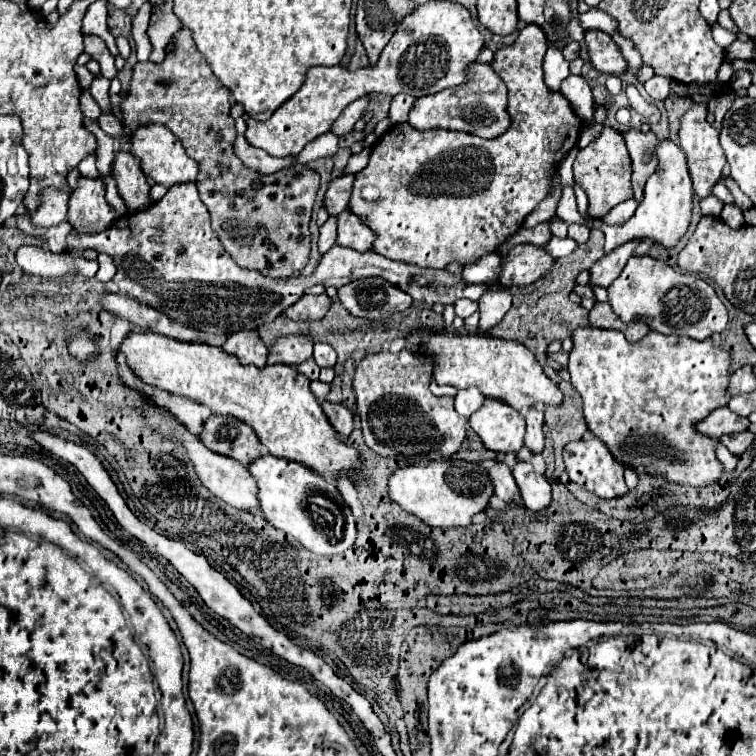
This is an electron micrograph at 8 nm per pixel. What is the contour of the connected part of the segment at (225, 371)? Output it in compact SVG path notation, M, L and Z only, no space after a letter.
M130 333L120 351L138 379L174 395L194 399L212 409L214 415L230 415L250 425L260 443L274 457L300 461L324 477L348 475L358 467L358 451L336 439L318 399L310 391L310 381L292 365L242 365L222 347L206 343L174 341L156 333Z

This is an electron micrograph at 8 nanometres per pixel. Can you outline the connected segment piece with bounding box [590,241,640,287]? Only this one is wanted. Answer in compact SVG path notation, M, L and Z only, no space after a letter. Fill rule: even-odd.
M630 241L626 245L620 245L618 249L610 251L608 255L604 255L602 259L598 259L592 267L590 267L590 273L592 273L592 283L596 285L602 285L602 287L608 287L624 269L626 261L632 257L634 249L640 245L640 241Z

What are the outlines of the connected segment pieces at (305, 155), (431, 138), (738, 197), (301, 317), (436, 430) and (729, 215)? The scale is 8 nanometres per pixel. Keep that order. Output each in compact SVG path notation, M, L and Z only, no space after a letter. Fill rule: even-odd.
M324 133L320 137L316 137L314 141L310 141L296 157L296 163L308 163L314 159L322 159L322 157L332 157L338 151L338 137L334 133Z
M526 25L526 27L520 29L520 33L518 33L518 37L512 45L504 45L498 51L494 51L494 61L490 63L490 67L500 75L500 79L508 87L508 115L512 119L510 127L502 135L498 135L496 139L482 139L482 137L476 137L476 135L470 135L470 133L448 131L448 129L418 131L408 123L400 123L400 125L390 127L388 133L382 139L376 141L368 165L360 173L356 173L354 191L352 191L352 197L350 197L350 211L356 213L378 237L376 243L374 243L376 253L380 253L388 259L394 259L394 261L402 261L402 263L418 265L418 267L430 267L430 269L444 269L448 263L460 263L460 265L466 267L474 261L478 261L478 257L484 257L484 255L498 251L498 247L520 229L524 217L530 215L550 195L552 177L556 173L558 159L562 161L566 157L566 153L576 145L580 131L584 127L584 121L582 121L582 117L576 117L570 101L566 101L566 97L562 93L546 87L546 83L542 79L542 59L544 59L546 49L548 49L548 41L546 41L546 35L542 33L542 29L538 29L538 25Z
M724 177L722 181L724 181L724 185L728 187L728 191L732 193L732 197L734 197L734 205L738 205L742 211L746 211L746 209L752 207L752 201L740 191L740 187L738 187L730 177Z
M302 295L290 309L284 311L284 315L292 321L316 321L326 315L330 307L328 295Z
M402 349L400 353L380 351L366 355L354 373L354 391L356 391L356 405L358 415L362 421L362 433L366 445L384 457L394 457L398 463L410 463L410 465L424 465L434 459L446 459L452 453L456 453L466 437L466 417L460 417L454 409L452 397L436 397L430 393L430 377L432 375L432 359L430 357L418 357L418 353L412 353L408 349Z
M724 205L722 213L720 213L720 219L724 219L732 229L738 229L744 223L742 211L738 207L734 207L734 205Z

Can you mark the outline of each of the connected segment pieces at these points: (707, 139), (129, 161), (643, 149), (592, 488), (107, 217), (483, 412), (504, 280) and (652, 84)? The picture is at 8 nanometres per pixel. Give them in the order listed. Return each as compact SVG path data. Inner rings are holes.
M700 103L694 109L690 109L682 119L680 119L680 147L686 151L688 157L688 169L690 169L690 177L694 183L694 193L698 197L708 197L710 189L716 185L716 181L722 175L724 163L726 163L726 155L722 153L720 147L720 131L714 129L708 121L706 121L706 105Z
M118 151L112 163L112 177L116 179L118 191L122 199L128 205L128 211L144 209L152 201L148 199L150 185L146 183L146 175L140 169L140 161L128 153L128 151Z
M630 129L624 133L626 147L630 151L632 159L632 189L634 189L634 199L640 203L642 201L642 191L646 179L654 173L658 159L656 159L656 145L658 139L652 131L640 131L640 129Z
M600 439L570 441L564 447L564 463L566 463L566 471L568 471L570 479L598 497L612 499L612 497L624 495L628 491L628 487L624 483L624 467L612 457L610 449Z
M78 177L78 187L70 195L68 221L80 233L98 233L108 229L118 219L118 213L104 199L102 177Z
M490 397L484 399L482 407L472 413L468 421L472 431L484 441L484 445L496 453L518 453L524 443L524 417L516 409L510 409L510 405L506 405L504 401L494 401Z
M520 243L510 249L506 257L502 257L502 273L500 283L502 285L530 285L544 277L552 267L556 259L546 253L542 245L532 243Z
M654 75L652 79L648 79L648 81L644 83L644 87L646 87L648 95L650 95L654 101L658 101L658 99L666 99L668 93L670 93L670 89L672 89L672 79Z

